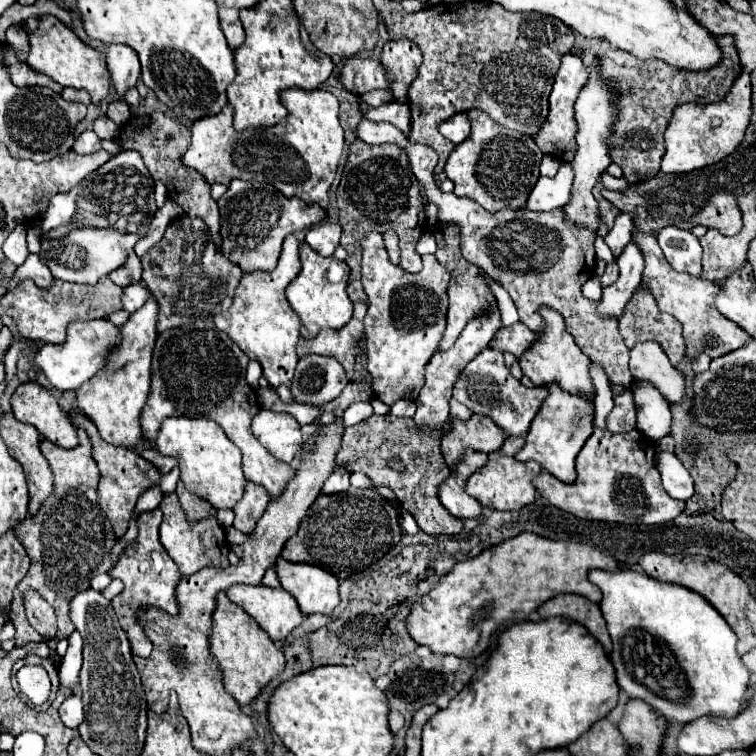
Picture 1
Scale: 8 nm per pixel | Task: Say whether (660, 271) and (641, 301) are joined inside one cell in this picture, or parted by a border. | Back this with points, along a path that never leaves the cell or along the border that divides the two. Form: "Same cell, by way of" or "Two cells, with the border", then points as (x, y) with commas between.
Two cells, with the border (641, 287), (649, 289), (649, 293), (654, 297), (660, 312), (671, 314), (682, 325), (685, 357)

